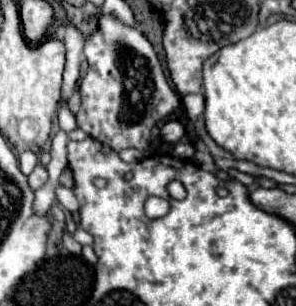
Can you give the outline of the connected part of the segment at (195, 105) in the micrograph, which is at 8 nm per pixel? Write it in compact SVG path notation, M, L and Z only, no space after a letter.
M189 93L183 97L183 105L187 109L189 119L195 121L205 111L205 97L203 97L203 93Z

